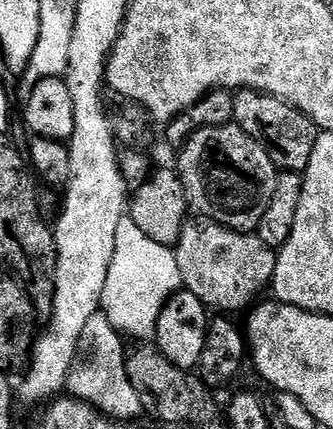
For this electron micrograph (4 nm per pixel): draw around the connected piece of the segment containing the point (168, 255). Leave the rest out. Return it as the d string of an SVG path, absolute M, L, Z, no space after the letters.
M126 223L118 231L117 253L114 256L114 264L110 268L103 308L108 313L110 322L122 333L130 332L133 336L141 336L144 332L152 333L156 329L165 305L177 295L183 283L181 283L181 264L177 261L176 254L165 245L168 243L150 234L140 223L132 223Z

